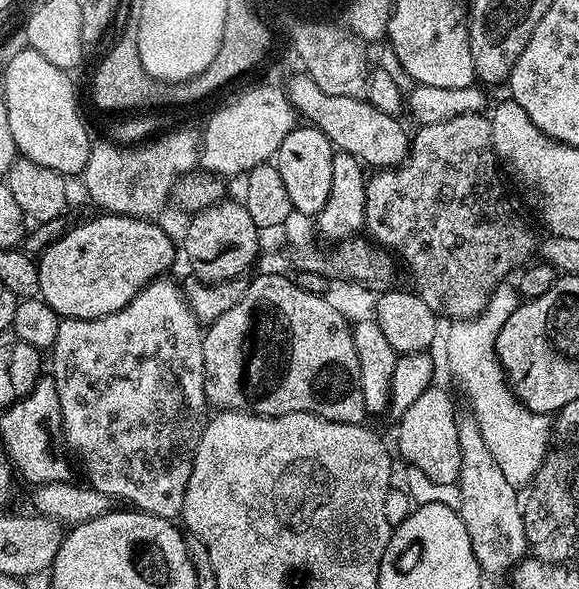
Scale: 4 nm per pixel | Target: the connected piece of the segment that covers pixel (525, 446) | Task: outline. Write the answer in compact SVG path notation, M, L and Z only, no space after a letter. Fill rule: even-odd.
M503 283L497 285L494 288L494 293L488 299L488 303L484 307L484 311L477 313L475 317L467 317L465 319L458 319L453 322L454 325L450 330L445 330L444 341L446 337L446 361L450 364L450 369L455 373L456 376L462 380L462 389L466 392L466 397L470 400L470 405L468 405L469 412L473 413L476 423L480 423L480 435L484 435L484 443L488 443L488 451L492 451L492 459L496 459L496 464L499 465L500 471L504 471L504 479L508 479L508 483L512 483L516 487L526 487L529 486L530 482L534 480L535 475L538 474L538 468L542 466L543 461L546 460L546 455L548 452L548 446L546 444L550 441L550 433L552 437L552 421L547 414L544 413L533 413L528 411L528 407L524 407L521 401L517 401L514 397L514 393L510 390L510 384L506 382L506 375L502 371L502 364L498 362L498 356L494 350L494 344L496 343L496 335L500 331L500 327L504 327L504 323L508 323L508 315L512 315L512 311L516 311L516 307L520 303L520 294L513 284Z

